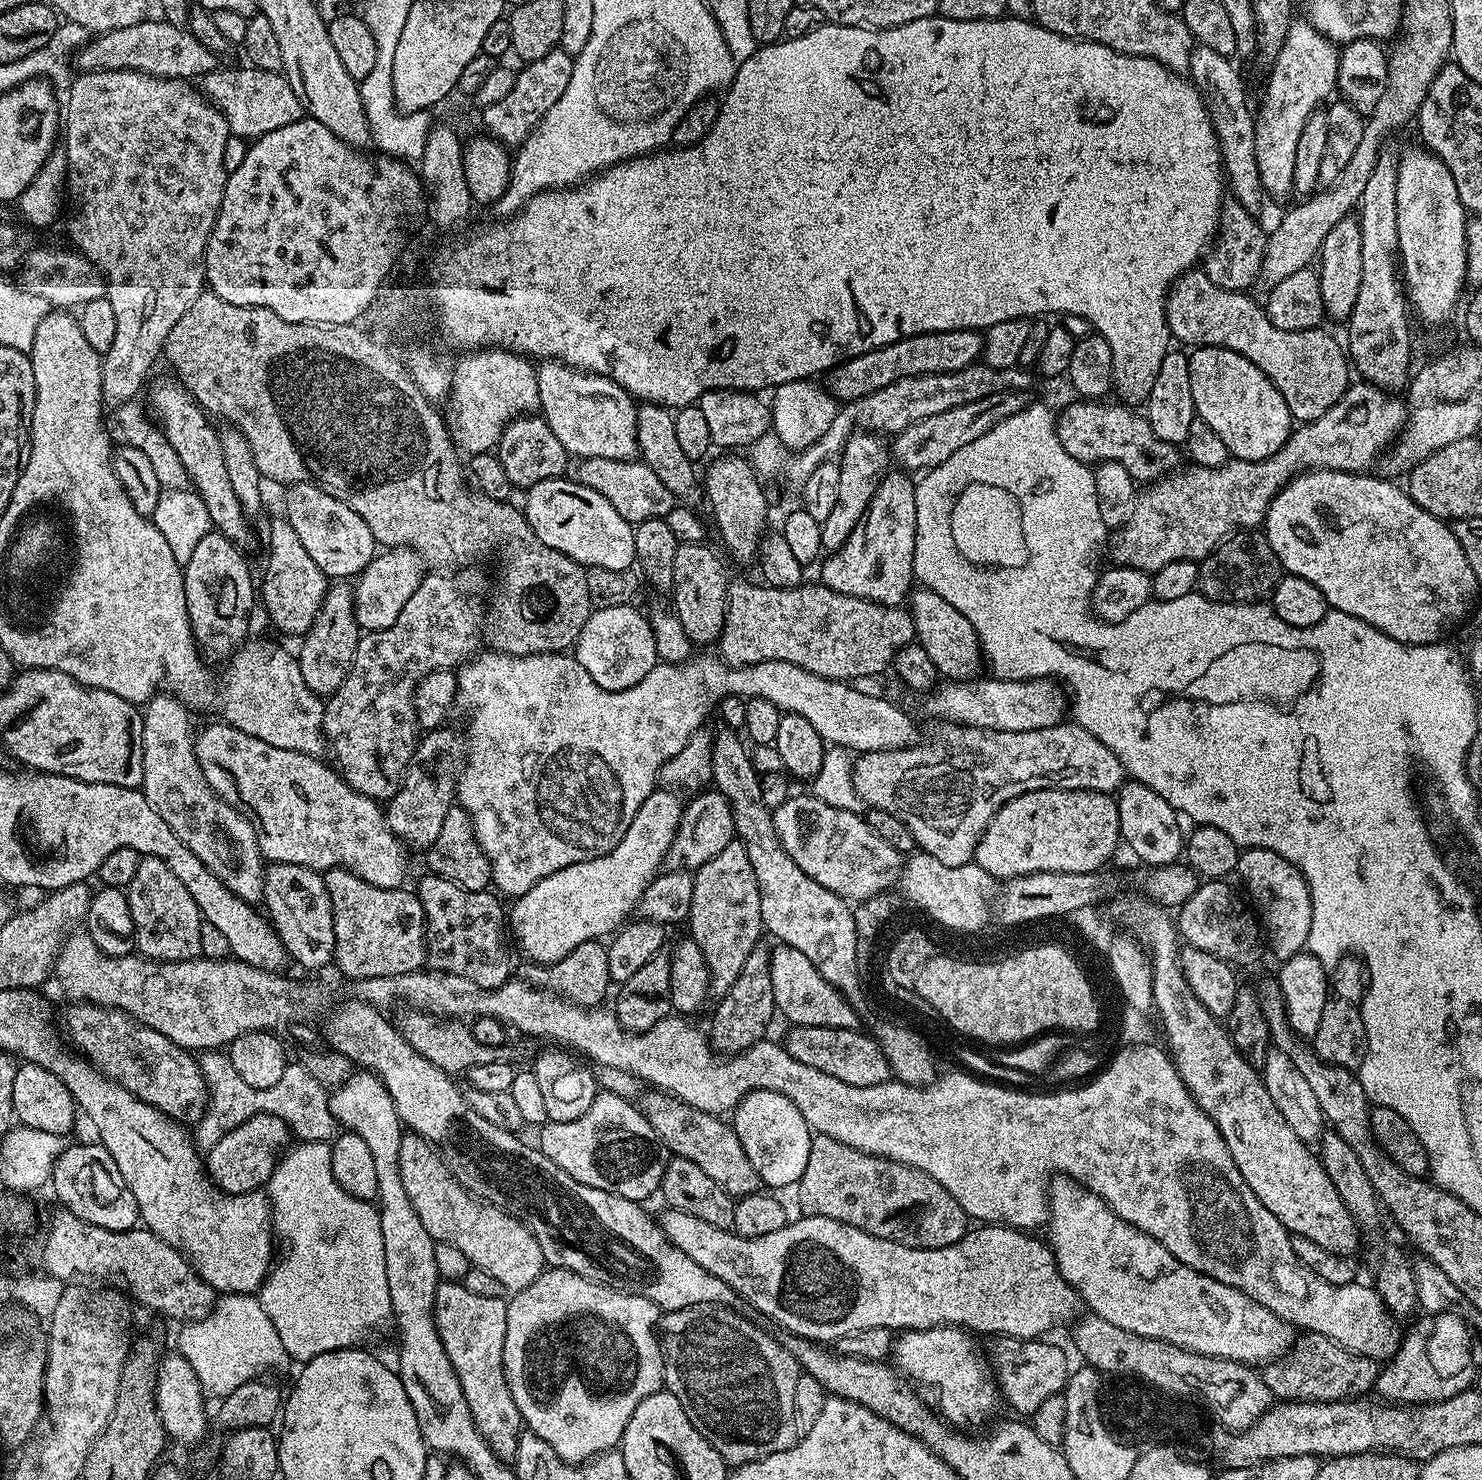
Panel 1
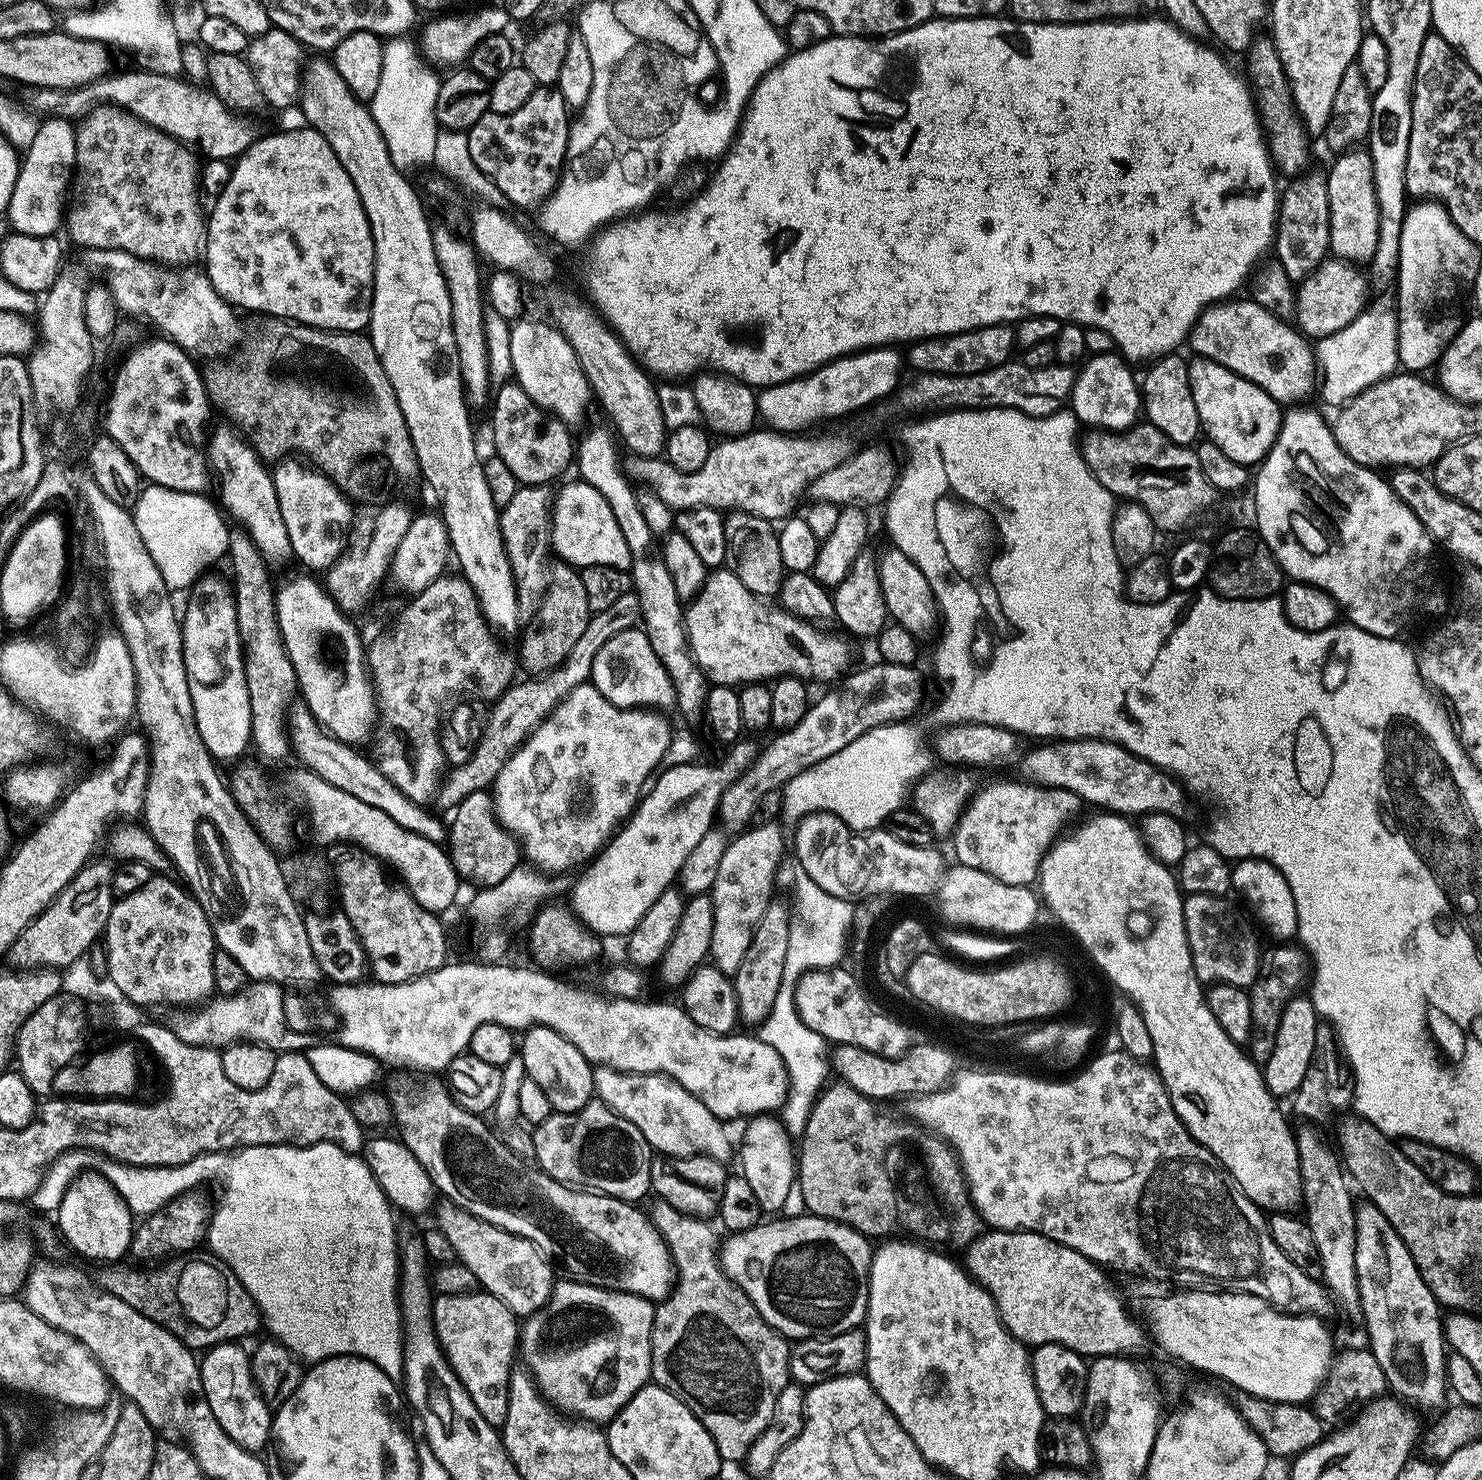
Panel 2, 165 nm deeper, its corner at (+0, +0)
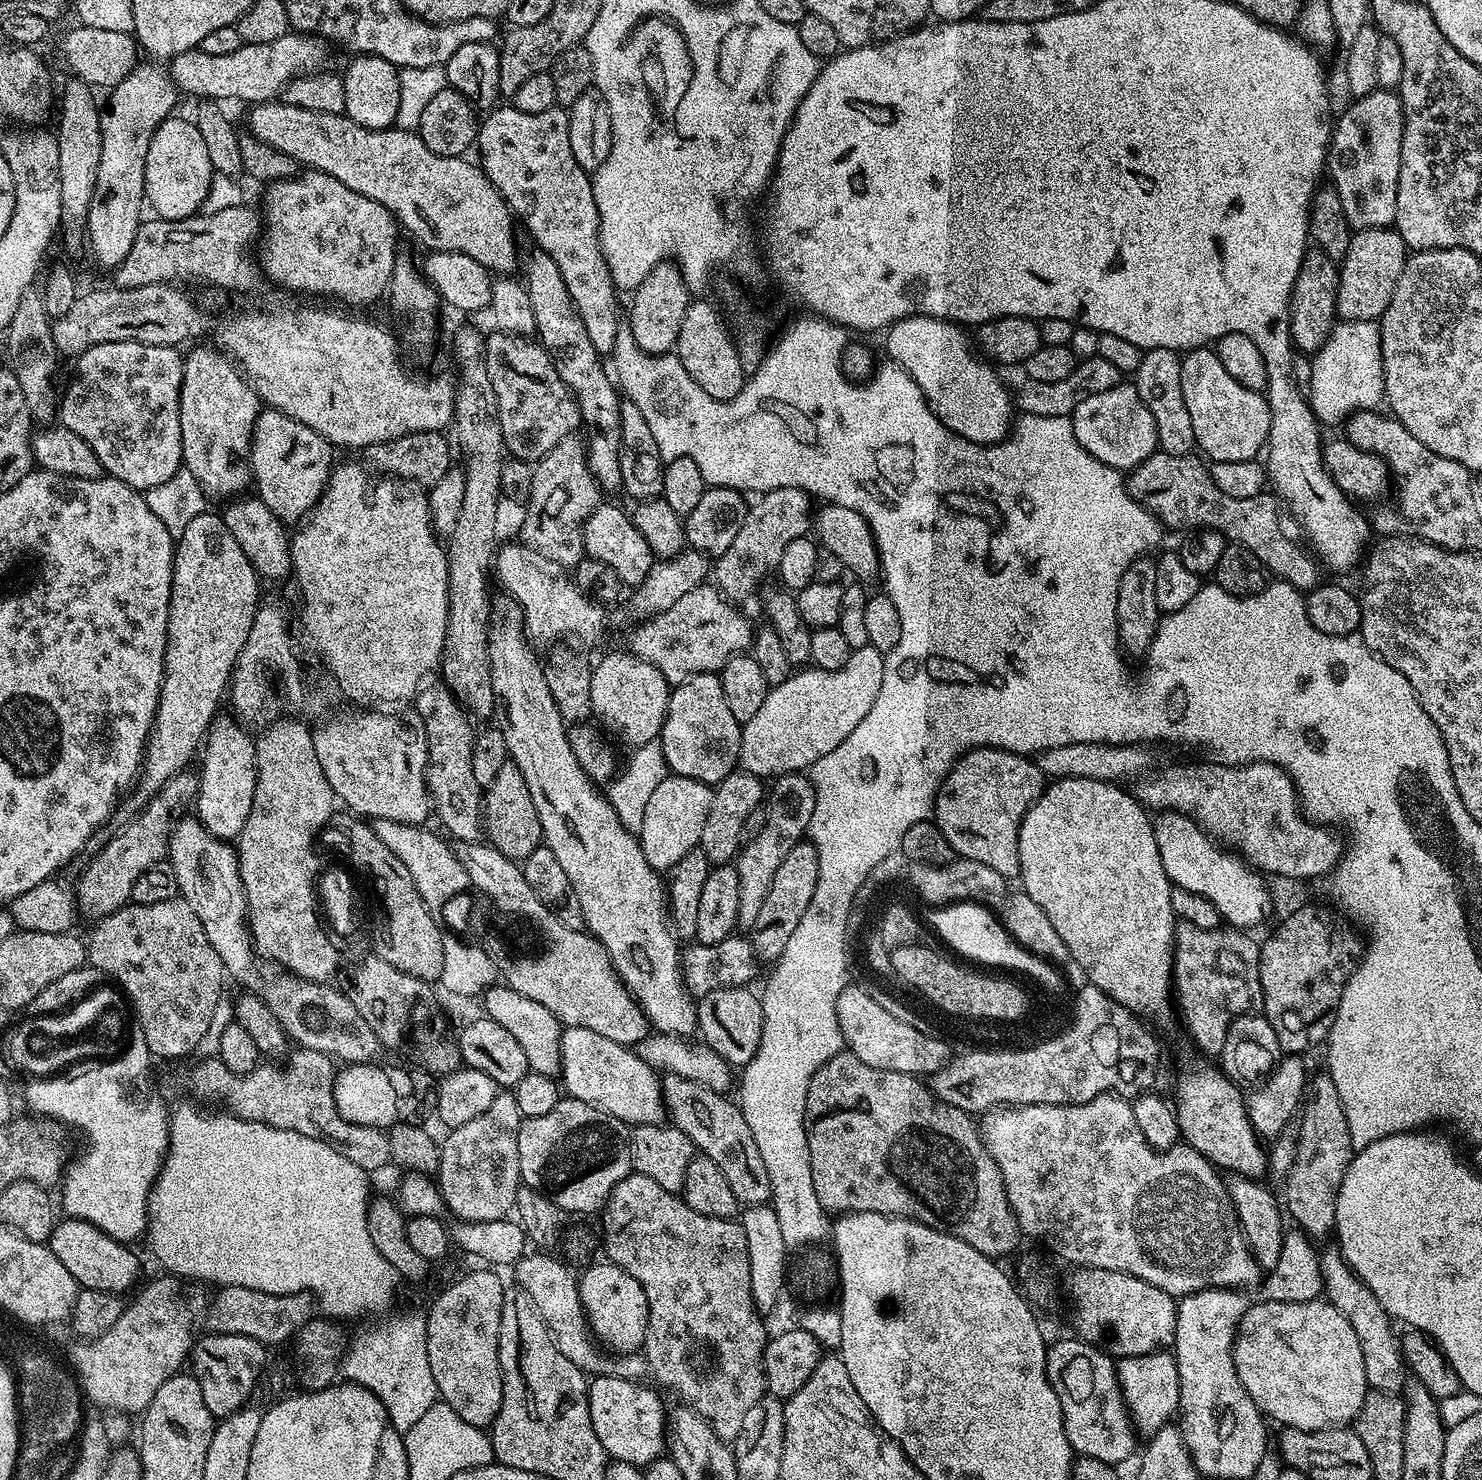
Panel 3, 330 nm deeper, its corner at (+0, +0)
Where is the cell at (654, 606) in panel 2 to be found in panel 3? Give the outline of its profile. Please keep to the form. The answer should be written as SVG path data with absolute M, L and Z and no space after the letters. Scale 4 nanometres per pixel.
M539 250L533 251L533 256L529 258L528 261L523 261L522 272L524 268L524 276L522 275L522 283L524 289L530 294L530 306L534 310L534 322L536 323L535 335L538 337L538 343L540 347L546 350L546 354L554 362L554 370L558 370L558 378L562 378L562 382L566 382L566 386L572 392L572 396L576 399L576 405L580 411L580 423L582 425L583 431L586 433L586 443L588 445L588 465L590 470L594 474L594 478L600 483L601 489L608 490L608 488L614 488L614 490L620 488L620 483L622 482L622 470L620 469L620 402L622 399L621 393L618 391L617 385L608 377L609 369L606 367L604 369L604 364L602 361L601 353L596 351L594 342L590 342L590 334L586 334L586 326L582 322L579 312L576 311L575 304L572 303L572 295L568 289L568 283L562 278L562 274L558 270L558 266L554 262L554 258L549 256L546 252L541 252Z

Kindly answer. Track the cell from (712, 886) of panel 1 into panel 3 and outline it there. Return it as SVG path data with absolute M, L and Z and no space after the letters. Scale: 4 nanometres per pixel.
M787 772L785 776L775 777L766 796L766 807L768 821L766 826L762 826L762 834L747 841L734 861L734 867L738 870L740 896L738 925L745 930L755 928L758 914L762 911L762 901L770 890L770 882L774 882L774 874L782 858L786 858L786 854L790 854L790 850L805 839L810 818L814 814L814 786L811 779L799 772Z

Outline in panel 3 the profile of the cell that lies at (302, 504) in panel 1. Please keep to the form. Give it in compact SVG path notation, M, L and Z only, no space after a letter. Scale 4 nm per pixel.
M265 407L252 431L252 478L255 495L285 525L296 526L320 503L332 476L333 445L322 434L302 426L294 418L282 414L277 408Z

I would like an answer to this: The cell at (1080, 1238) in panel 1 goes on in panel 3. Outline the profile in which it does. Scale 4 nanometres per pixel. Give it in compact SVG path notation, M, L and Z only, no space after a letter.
M1320 1298L1310 1302L1266 1300L1253 1303L1236 1326L1232 1357L1238 1378L1242 1386L1246 1386L1246 1394L1250 1394L1269 1421L1277 1420L1284 1428L1317 1432L1322 1428L1351 1425L1360 1415L1370 1391L1366 1366L1362 1366L1362 1349L1358 1347L1354 1329L1333 1304Z

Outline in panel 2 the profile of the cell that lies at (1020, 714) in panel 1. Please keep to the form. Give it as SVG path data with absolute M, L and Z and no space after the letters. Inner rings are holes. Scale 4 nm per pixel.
M875 662L869 668L849 671L825 696L811 701L806 714L793 728L779 731L778 735L757 755L751 767L722 794L718 813L719 821L726 824L727 831L739 834L753 823L758 802L768 792L780 792L790 778L798 778L802 770L810 770L822 758L838 754L845 746L850 746L854 738L862 738L880 724L893 724L905 721L915 710L921 696L920 676L912 666L894 666ZM852 672L852 673L851 673ZM841 683L841 684L840 684ZM840 684L840 685L839 685Z

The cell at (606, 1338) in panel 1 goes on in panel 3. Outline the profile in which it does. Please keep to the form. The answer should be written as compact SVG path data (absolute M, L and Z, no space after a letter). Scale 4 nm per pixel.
M611 1262L603 1263L593 1263L585 1267L578 1276L580 1301L584 1307L588 1327L605 1349L615 1350L620 1354L639 1353L644 1346L644 1335L648 1325L646 1294L642 1286L638 1286L638 1282L630 1278L630 1274L626 1274L624 1268Z

